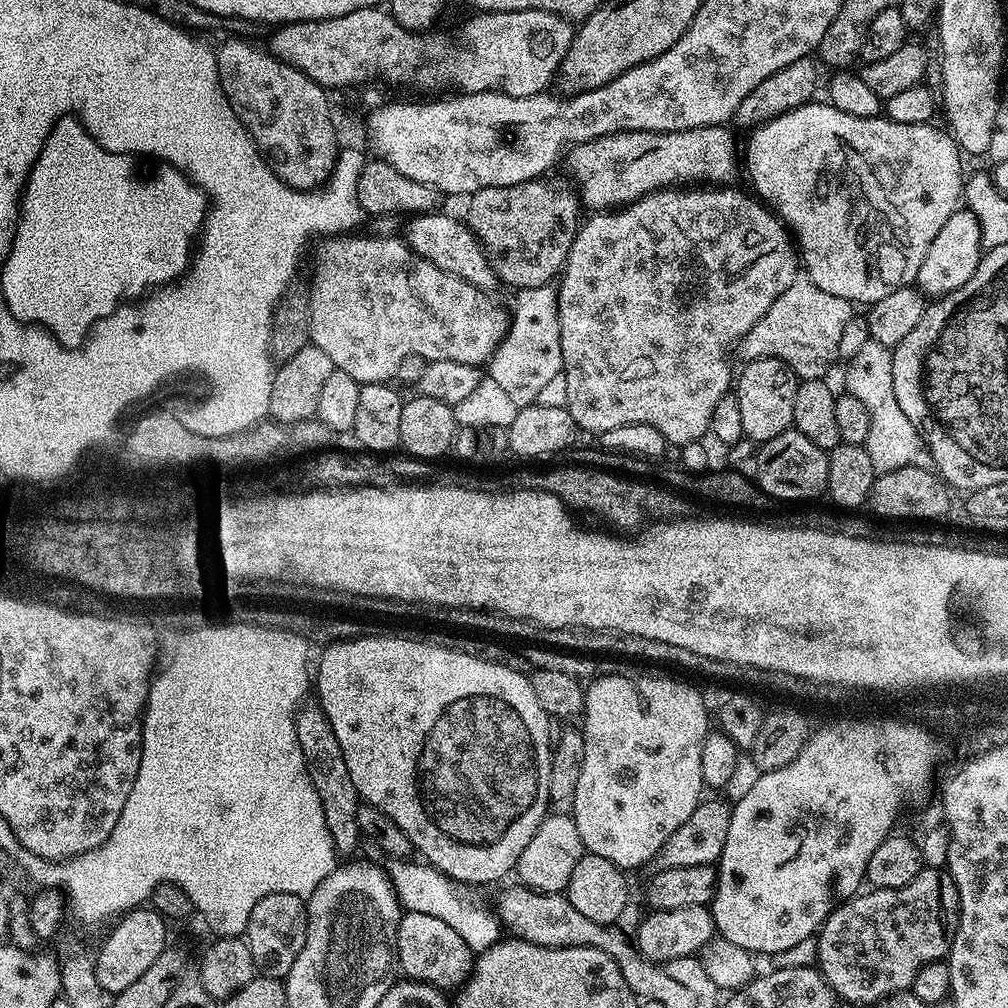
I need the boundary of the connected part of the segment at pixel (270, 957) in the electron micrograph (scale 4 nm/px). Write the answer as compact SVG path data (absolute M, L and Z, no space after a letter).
M266 894L254 910L250 910L248 925L243 934L243 939L248 941L250 954L256 963L257 973L277 978L286 978L294 966L294 958L302 954L302 946L306 946L306 930L308 929L308 906L305 897L294 894Z

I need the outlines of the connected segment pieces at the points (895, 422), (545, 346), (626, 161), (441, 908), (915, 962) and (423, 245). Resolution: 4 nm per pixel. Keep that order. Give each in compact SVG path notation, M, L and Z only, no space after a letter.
M868 339L862 350L847 361L848 373L844 376L847 395L859 398L870 410L870 434L867 450L870 462L877 473L898 470L906 466L921 468L927 472L936 472L936 463L930 450L924 445L920 432L906 418L902 406L898 406L898 397L894 394L894 370L892 369L892 353L878 342Z
M551 283L515 291L516 302L514 310L511 309L510 312L508 332L488 360L488 376L494 379L520 408L535 403L543 387L556 374L563 372L556 289Z
M715 124L705 128L691 128L681 132L615 132L599 136L585 144L574 144L567 149L566 161L576 179L578 199L585 209L593 213L615 210L625 204L633 204L638 198L656 192L660 188L692 186L699 182L704 186L728 186L736 176L738 148L727 127Z
M389 856L382 864L395 886L396 896L405 911L433 915L434 918L441 919L461 935L474 954L485 952L500 942L502 925L499 917L489 905L487 907L484 904L477 889L449 879L432 865L424 862L418 864L414 861Z
M925 867L918 878L914 878L914 882L906 882L906 886L864 890L851 900L837 904L836 909L824 919L815 937L815 963L825 982L849 1005L876 1006L888 996L909 991L922 966L939 964L947 957L948 951L952 949L952 939L959 920L960 899L952 876L946 870Z
M437 210L413 215L409 220L412 221L406 224L406 242L419 256L479 288L492 290L492 287L497 287L496 272L490 266L488 255L463 219L455 220L454 217L447 216L444 210Z

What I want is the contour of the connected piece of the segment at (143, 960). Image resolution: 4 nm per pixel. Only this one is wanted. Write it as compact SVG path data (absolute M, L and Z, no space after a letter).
M151 906L133 908L111 925L112 933L105 938L100 953L95 953L94 956L96 977L105 993L115 994L126 990L126 986L132 985L139 975L150 970L150 965L158 959L158 954L162 954L169 947L167 927L169 925L164 917Z

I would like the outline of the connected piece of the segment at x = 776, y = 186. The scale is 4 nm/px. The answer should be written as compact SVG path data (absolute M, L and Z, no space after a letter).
M809 102L798 106L789 112L783 112L773 120L763 121L751 129L748 136L748 149L743 149L742 160L748 163L748 180L752 183L751 191L783 223L789 233L794 237L794 243L798 249L802 268L806 271L807 279L818 286L818 290L826 290L826 294L834 294L838 298L851 300L853 305L871 306L877 304L886 294L894 294L894 290L915 285L916 275L922 267L922 258L926 258L926 250L930 250L930 242L938 230L942 230L946 218L958 211L958 205L962 200L962 193L966 183L965 173L960 173L960 159L962 153L960 145L952 139L951 135L943 127L935 128L935 123L915 124L906 126L906 122L894 122L881 114L870 118L854 118L854 114L846 114L827 102Z

